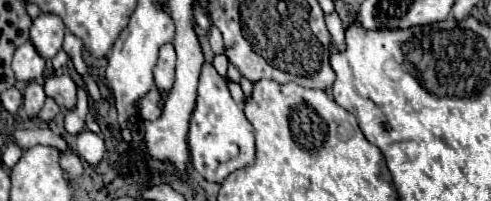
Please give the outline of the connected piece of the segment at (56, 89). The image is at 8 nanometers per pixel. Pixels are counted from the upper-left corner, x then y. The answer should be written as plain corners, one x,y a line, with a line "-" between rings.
52,75
44,79
44,91
52,97
60,107
74,109
76,107
76,83
70,75

